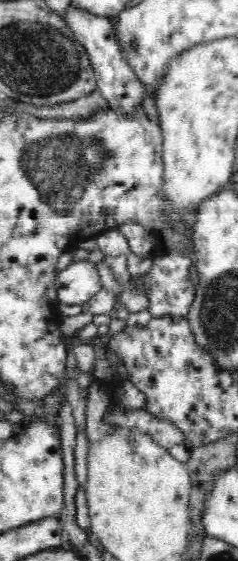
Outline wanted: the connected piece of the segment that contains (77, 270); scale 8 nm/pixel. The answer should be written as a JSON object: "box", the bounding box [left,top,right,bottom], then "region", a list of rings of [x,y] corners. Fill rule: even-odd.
{"box":[57,260,101,305],"region":[[[89,260],[71,262],[57,276],[58,299],[65,305],[77,305],[91,299],[101,288],[96,264]]]}

